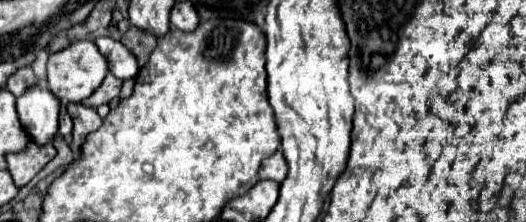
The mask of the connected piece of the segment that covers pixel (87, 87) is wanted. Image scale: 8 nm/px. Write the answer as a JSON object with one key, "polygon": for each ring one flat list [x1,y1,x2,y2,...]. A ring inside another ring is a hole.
{"polygon":[[90,40,72,42,68,48,54,52,48,58,48,88,64,104,82,102,84,98,88,98,92,90,98,88,98,84,104,80,106,74,108,74,106,58,98,52,96,44]]}

